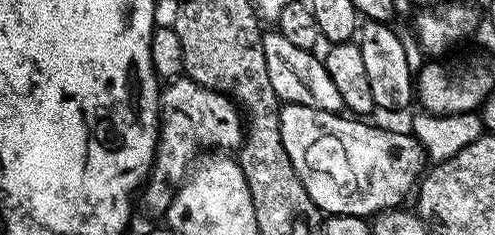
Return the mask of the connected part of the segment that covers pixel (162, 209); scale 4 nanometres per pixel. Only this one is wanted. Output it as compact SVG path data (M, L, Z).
M187 76L169 81L160 91L160 133L156 139L156 155L139 191L139 205L141 202L148 214L167 215L174 196L201 152L212 152L217 148L236 152L243 141L242 114L232 99L217 90L198 85Z

